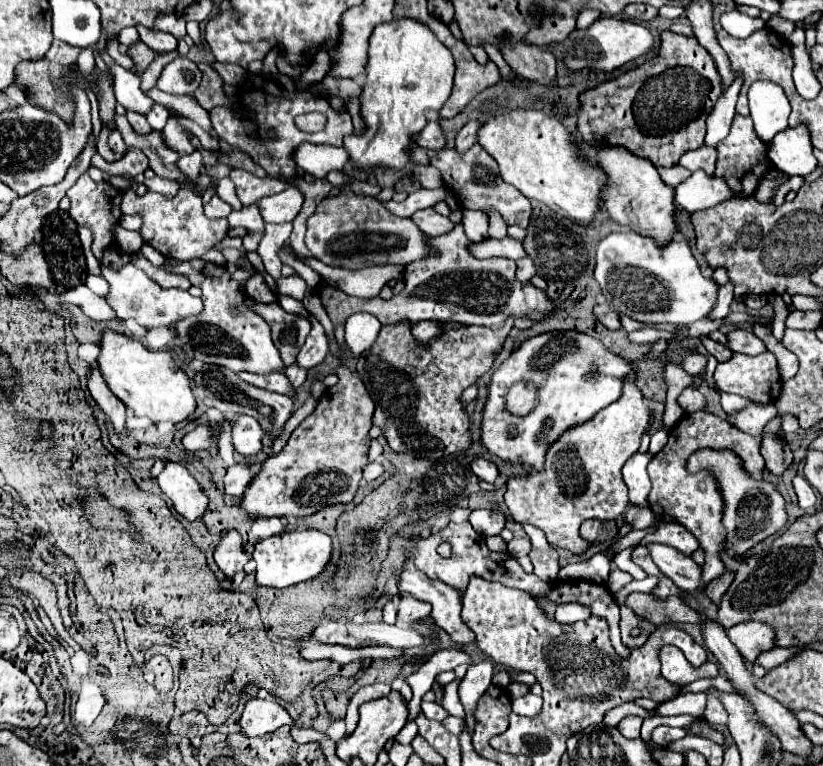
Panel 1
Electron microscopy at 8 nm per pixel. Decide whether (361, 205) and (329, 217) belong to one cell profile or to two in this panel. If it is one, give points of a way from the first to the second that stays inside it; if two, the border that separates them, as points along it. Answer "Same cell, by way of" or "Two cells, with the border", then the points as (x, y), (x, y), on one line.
Same cell, by way of (345, 207)

